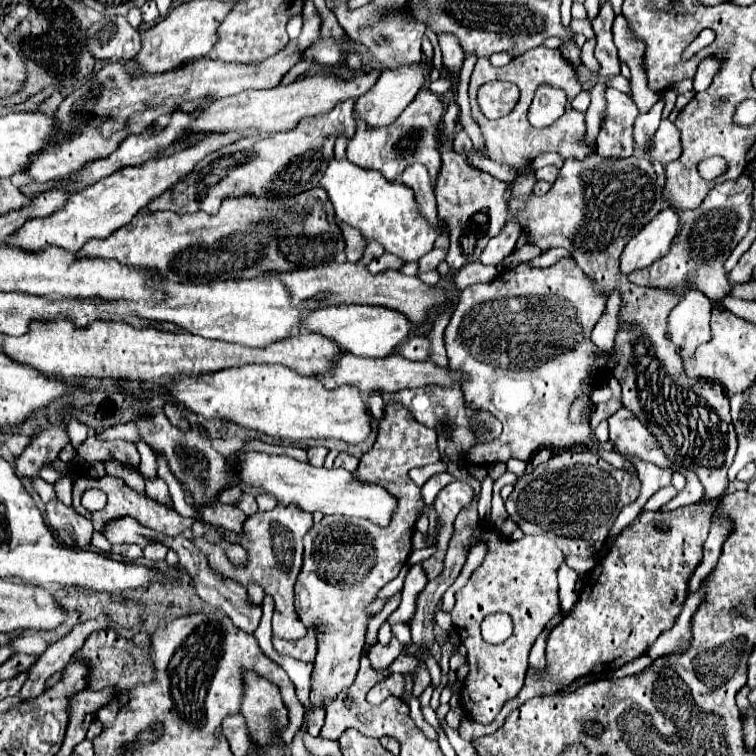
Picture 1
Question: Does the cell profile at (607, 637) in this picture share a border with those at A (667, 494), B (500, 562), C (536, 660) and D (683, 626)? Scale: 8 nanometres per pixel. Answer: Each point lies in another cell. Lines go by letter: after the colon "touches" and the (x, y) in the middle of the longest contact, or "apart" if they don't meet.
A: touches (651, 510)
B: touches (501, 708)
C: touches (544, 656)
D: touches (673, 624)

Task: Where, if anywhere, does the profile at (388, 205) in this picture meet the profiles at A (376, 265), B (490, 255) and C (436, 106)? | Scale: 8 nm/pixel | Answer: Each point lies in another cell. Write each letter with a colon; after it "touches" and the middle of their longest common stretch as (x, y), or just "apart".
A: touches (396, 256)
B: apart
C: touches (371, 169)

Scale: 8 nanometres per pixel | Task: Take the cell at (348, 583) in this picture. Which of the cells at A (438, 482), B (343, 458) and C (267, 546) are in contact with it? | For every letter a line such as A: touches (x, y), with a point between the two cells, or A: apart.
A: touches (421, 498)
B: touches (357, 464)
C: touches (297, 578)

